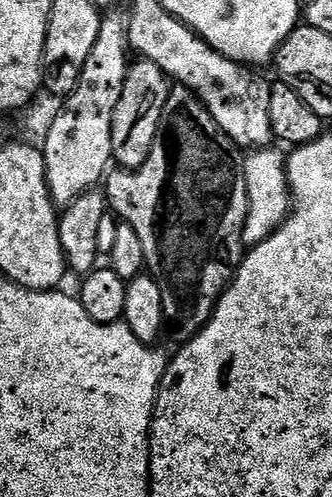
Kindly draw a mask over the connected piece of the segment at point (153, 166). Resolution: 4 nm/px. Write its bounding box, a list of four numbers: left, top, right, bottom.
[104,88,250,339]

